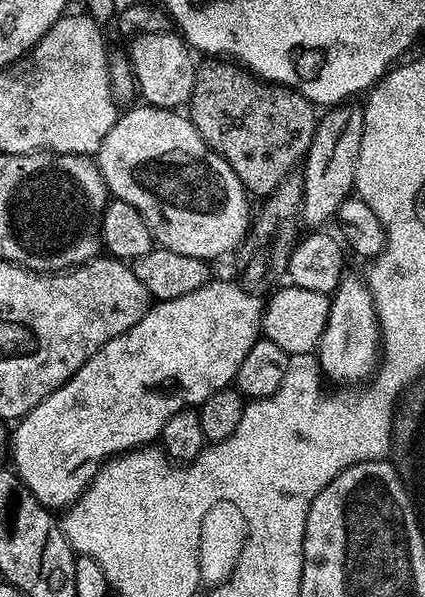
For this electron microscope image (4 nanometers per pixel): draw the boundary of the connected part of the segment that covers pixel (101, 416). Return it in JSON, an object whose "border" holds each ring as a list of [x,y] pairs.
{"border":[[[216,278],[209,279],[208,283],[203,284],[198,290],[190,290],[190,294],[182,294],[182,298],[155,301],[149,307],[148,313],[138,322],[134,322],[134,326],[130,326],[130,330],[118,334],[118,338],[110,338],[62,387],[47,396],[41,404],[34,406],[34,410],[30,410],[25,416],[20,417],[15,425],[16,432],[14,428],[10,436],[10,460],[13,460],[11,463],[14,465],[16,475],[45,508],[64,510],[74,505],[80,495],[84,493],[84,489],[96,479],[97,469],[95,467],[84,468],[87,464],[100,466],[113,457],[151,445],[159,437],[162,426],[166,426],[166,422],[170,422],[170,418],[174,418],[174,414],[195,409],[204,404],[206,398],[210,398],[216,392],[221,392],[235,381],[238,366],[242,366],[242,358],[246,358],[246,354],[250,354],[250,346],[254,346],[254,342],[261,339],[261,315],[262,300],[259,295],[244,291],[239,283],[232,281],[231,284],[228,280],[216,280]]]}

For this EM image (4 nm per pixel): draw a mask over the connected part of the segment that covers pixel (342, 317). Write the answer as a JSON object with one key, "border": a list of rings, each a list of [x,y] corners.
{"border":[[[345,275],[330,299],[330,318],[320,339],[318,365],[321,373],[332,380],[364,380],[377,371],[382,356],[380,319],[376,317],[376,304],[367,283],[356,276]]]}

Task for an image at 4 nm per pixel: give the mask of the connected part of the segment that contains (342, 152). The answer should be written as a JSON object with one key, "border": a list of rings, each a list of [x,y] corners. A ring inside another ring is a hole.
{"border":[[[332,106],[319,117],[314,138],[308,147],[308,154],[302,161],[302,183],[304,193],[300,199],[299,223],[308,230],[320,230],[327,220],[339,213],[342,202],[353,195],[356,186],[358,150],[362,150],[364,129],[363,107]]]}

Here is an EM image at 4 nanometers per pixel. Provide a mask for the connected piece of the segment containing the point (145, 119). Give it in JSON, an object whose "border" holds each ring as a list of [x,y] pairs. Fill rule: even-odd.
{"border":[[[139,106],[117,115],[110,134],[102,142],[98,153],[98,165],[107,191],[122,202],[130,202],[152,231],[153,241],[161,248],[174,250],[174,254],[186,254],[212,262],[215,256],[239,249],[248,234],[250,211],[249,193],[244,191],[238,174],[200,137],[187,115],[170,108]]]}

